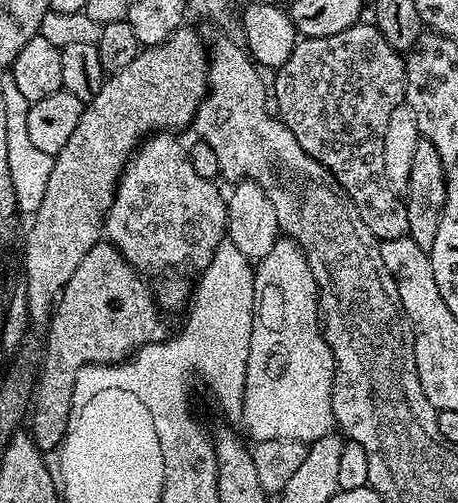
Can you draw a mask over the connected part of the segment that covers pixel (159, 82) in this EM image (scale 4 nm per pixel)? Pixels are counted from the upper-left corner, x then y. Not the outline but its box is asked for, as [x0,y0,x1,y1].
[23,27,209,330]

